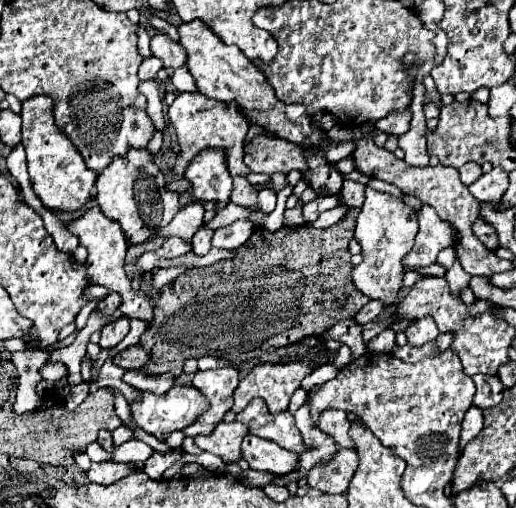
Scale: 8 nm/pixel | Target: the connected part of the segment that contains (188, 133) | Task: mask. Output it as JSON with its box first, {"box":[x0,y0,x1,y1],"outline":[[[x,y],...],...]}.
{"box":[169,91,249,175],"outline":[[[199,91],[193,93],[179,93],[177,99],[169,107],[169,119],[177,131],[181,157],[175,163],[175,173],[183,173],[191,157],[207,147],[221,147],[227,153],[227,169],[231,175],[247,175],[249,169],[243,163],[243,139],[249,129],[249,121],[237,113],[237,103],[223,103],[201,95]]]}

